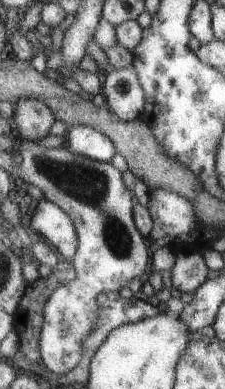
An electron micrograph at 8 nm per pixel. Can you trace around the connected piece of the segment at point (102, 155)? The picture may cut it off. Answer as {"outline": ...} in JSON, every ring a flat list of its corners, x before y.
{"outline":[[92,125,70,128,66,137,69,149,99,161,112,161,119,153,114,140]]}

